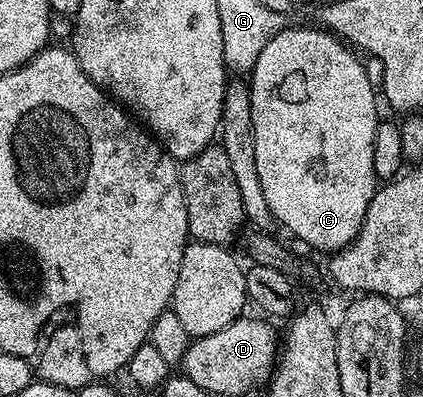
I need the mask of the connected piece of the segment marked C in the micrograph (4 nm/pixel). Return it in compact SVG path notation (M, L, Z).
M288 26L261 49L257 65L249 72L253 137L261 193L265 193L275 223L292 231L301 242L334 253L357 237L375 196L373 137L381 115L375 108L376 84L371 84L360 56L343 39L315 27Z

